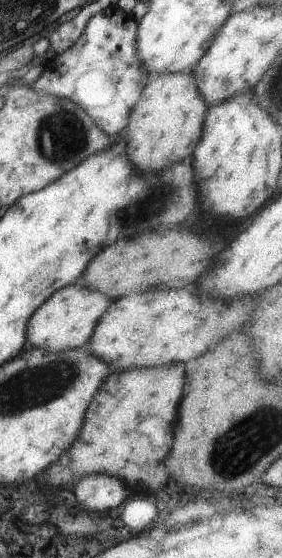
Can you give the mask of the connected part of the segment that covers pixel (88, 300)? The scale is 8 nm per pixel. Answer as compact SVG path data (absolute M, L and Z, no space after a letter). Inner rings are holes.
M70 283L62 289L57 289L32 315L26 322L26 341L41 350L47 352L61 352L83 346L87 343L89 335L92 333L97 319L104 313L108 305L105 295L94 290L84 291L84 286L80 283Z

